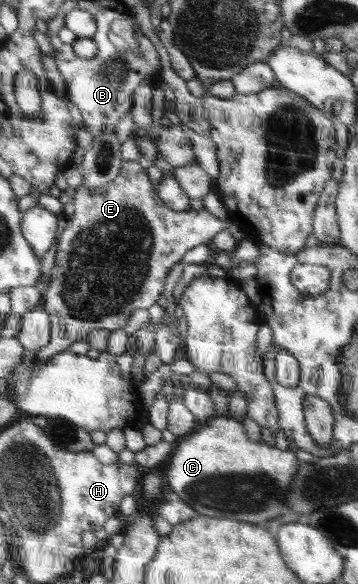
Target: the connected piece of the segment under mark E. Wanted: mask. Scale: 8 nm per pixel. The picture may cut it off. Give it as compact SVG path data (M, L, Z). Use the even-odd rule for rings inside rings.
M123 160L119 175L94 194L90 194L86 187L78 186L71 201L75 212L72 218L67 218L67 227L58 237L51 281L43 295L44 308L51 321L49 344L28 358L33 366L41 368L55 355L68 350L73 343L88 340L94 330L107 329L113 332L122 329L135 309L147 309L157 304L172 267L192 247L210 246L219 230L228 229L238 243L248 238L241 227L218 219L205 208L198 211L173 211L168 208L159 199L147 176L147 170L137 160Z

